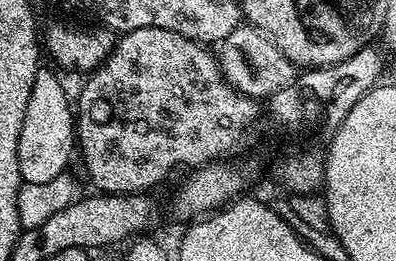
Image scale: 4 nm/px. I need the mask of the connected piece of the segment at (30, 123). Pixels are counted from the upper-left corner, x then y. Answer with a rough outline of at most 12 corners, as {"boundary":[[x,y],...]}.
{"boundary":[[39,69],[17,142],[22,183],[66,174],[75,107]]}

